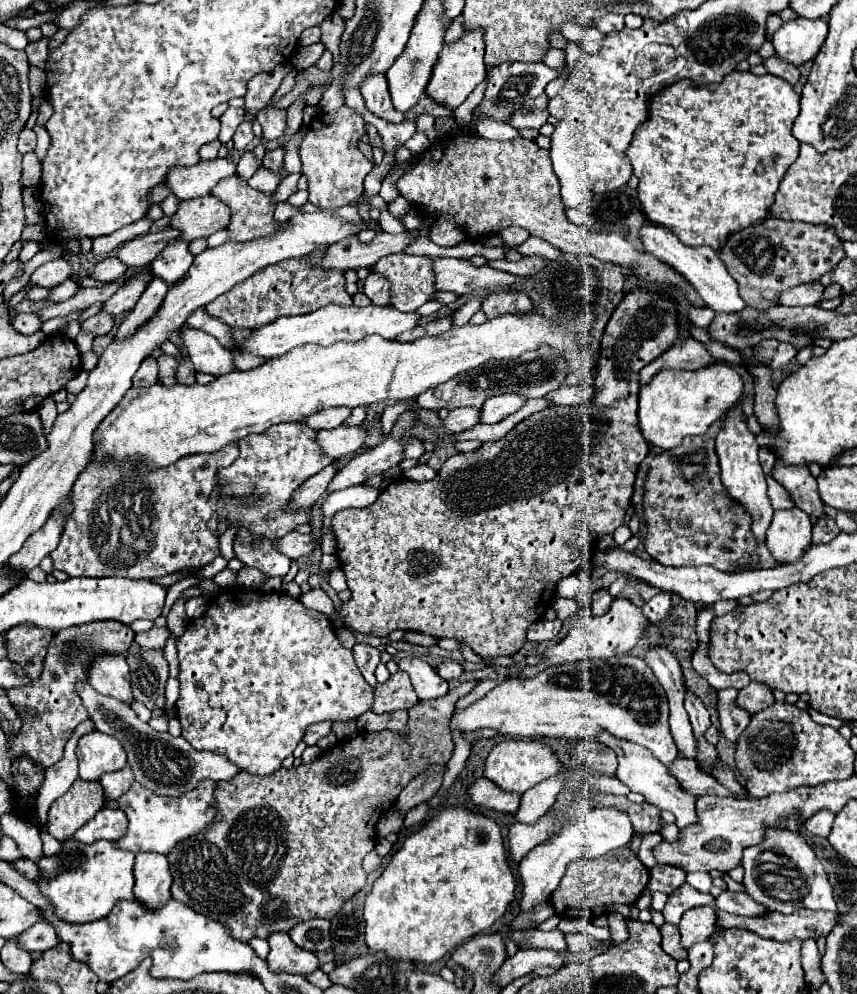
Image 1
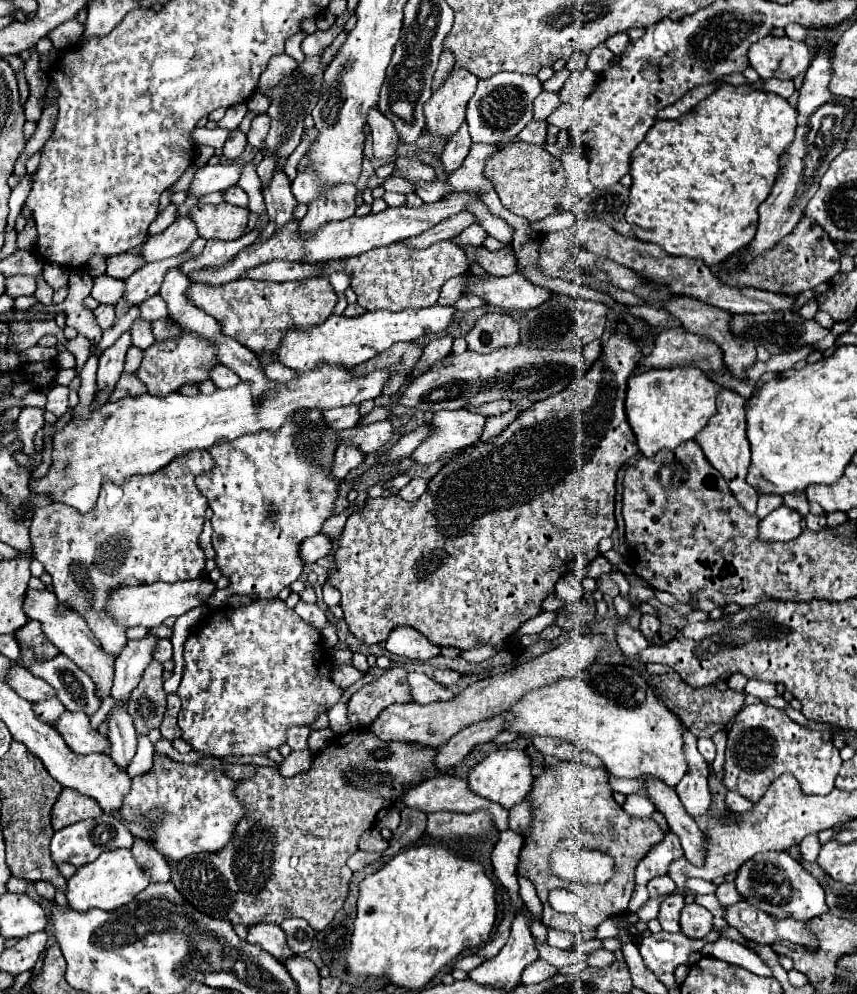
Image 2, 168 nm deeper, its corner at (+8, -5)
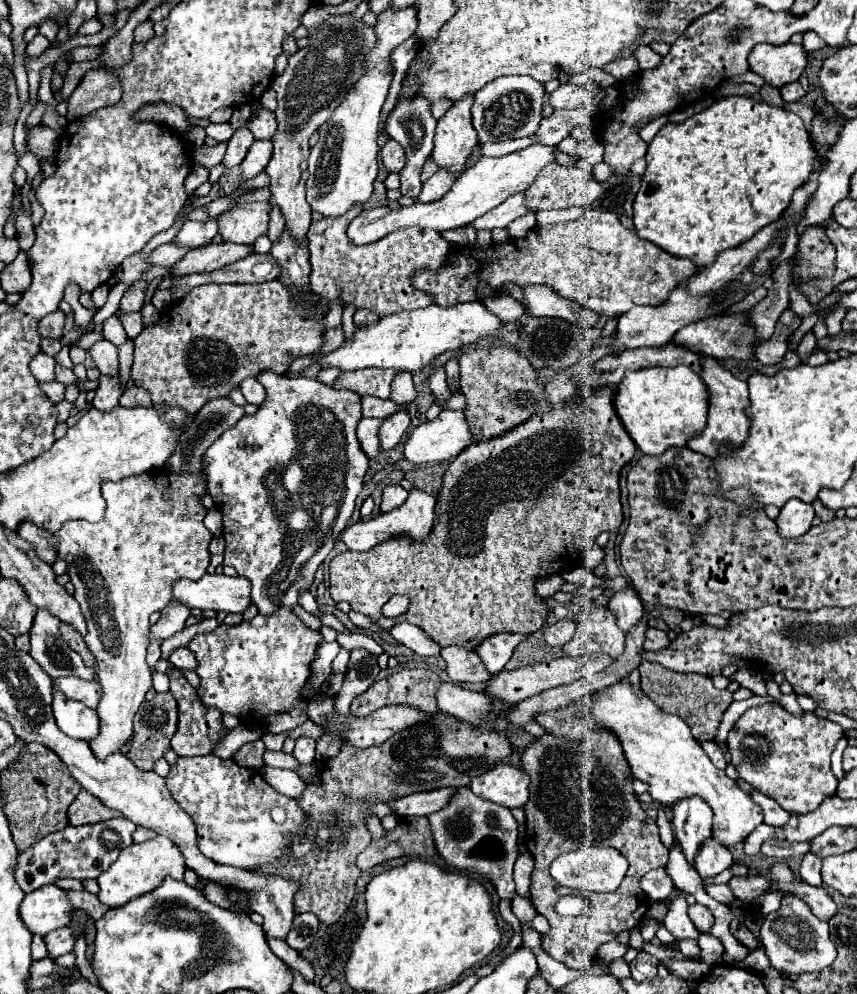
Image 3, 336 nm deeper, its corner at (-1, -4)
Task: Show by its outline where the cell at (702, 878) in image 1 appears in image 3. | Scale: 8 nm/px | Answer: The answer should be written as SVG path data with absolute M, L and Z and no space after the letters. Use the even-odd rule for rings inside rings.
M734 876L728 882L728 888L732 890L732 894L738 900L744 902L752 902L754 898L758 898L760 894L764 894L766 890L770 890L770 884L764 876Z

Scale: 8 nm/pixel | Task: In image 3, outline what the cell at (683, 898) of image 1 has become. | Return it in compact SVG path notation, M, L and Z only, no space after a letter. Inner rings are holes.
M678 896L672 900L668 914L662 922L676 940L684 940L684 938L698 938L698 930L694 928L694 924L688 918L688 902L684 896Z

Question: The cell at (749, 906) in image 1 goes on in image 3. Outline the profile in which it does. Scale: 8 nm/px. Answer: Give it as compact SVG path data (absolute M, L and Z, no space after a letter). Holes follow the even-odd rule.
M784 896L782 906L764 918L760 938L772 966L782 974L798 976L802 972L820 972L822 968L830 966L836 958L836 946L830 940L828 922L818 920L810 912L810 908L796 896Z

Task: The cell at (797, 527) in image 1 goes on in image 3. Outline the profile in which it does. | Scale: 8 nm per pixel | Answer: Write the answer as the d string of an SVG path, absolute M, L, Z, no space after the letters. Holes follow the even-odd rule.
M792 498L790 502L784 504L780 510L780 516L776 518L778 534L782 538L798 538L804 536L814 520L814 508L812 504L806 504L798 498Z

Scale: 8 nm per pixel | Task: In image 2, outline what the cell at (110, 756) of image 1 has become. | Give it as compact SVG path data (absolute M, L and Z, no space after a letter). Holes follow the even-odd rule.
M65 711L55 725L65 743L79 755L101 753L109 747L109 741L97 729L91 727L89 717L85 713Z

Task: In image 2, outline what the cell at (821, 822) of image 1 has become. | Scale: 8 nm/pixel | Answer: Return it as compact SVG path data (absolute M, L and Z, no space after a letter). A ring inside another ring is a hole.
M809 835L809 837L805 837L805 841L801 841L801 857L805 859L805 861L815 861L817 859L817 855L819 855L819 849L821 849L821 845L819 845L819 841L817 841L817 835Z

